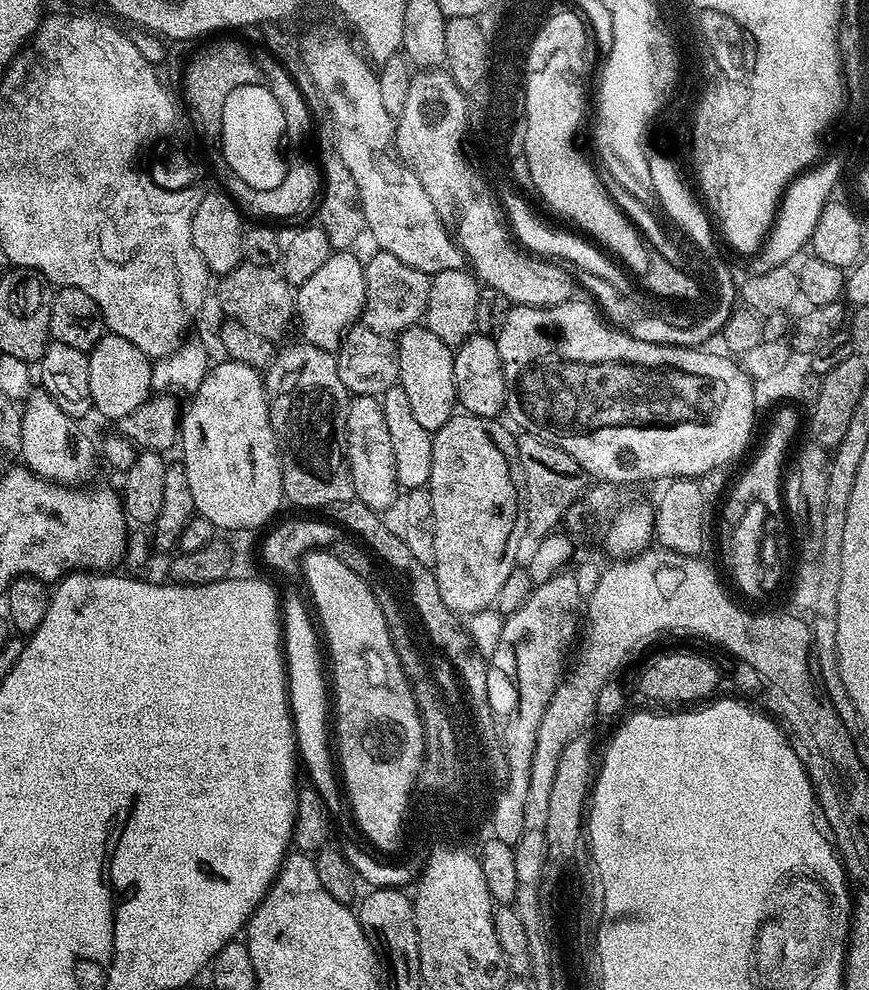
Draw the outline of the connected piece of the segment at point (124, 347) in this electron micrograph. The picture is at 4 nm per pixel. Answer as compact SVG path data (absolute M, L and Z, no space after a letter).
M105 334L88 353L88 365L92 406L106 419L118 422L149 400L153 391L151 380L153 361L146 354L142 354L142 350L134 346L134 342L126 342L126 338L121 336Z

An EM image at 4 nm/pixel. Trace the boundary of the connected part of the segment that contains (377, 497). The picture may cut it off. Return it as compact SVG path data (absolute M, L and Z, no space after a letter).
M352 396L348 401L348 417L346 418L346 430L348 431L348 465L350 466L350 478L352 479L352 491L355 499L361 500L368 508L373 508L373 513L384 514L392 503L397 503L398 500L398 485L396 482L396 471L394 470L394 445L390 442L390 429L386 426L386 414L382 414L382 406L380 405L379 399L375 396Z

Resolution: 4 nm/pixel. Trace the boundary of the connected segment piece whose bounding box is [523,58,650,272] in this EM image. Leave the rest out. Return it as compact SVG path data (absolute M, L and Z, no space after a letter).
M542 62L542 83L527 86L524 116L529 136L527 150L532 160L533 180L543 196L548 196L552 212L565 216L585 237L591 238L605 253L621 260L632 272L648 268L649 245L631 215L619 208L604 186L601 173L592 169L585 153L572 148L572 131L580 121L580 96L590 94L590 80L568 80L568 62Z

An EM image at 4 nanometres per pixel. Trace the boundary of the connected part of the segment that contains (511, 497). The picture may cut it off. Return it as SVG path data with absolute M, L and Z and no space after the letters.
M454 414L432 437L432 465L430 466L430 478L427 482L430 502L434 502L434 554L436 562L434 571L436 574L439 593L450 611L467 618L478 611L491 609L496 603L498 593L502 591L502 586L506 578L518 567L516 560L520 556L520 547L528 536L528 503L526 502L526 478L522 474L522 462L518 458L518 446L513 429L507 423L499 424L499 419L491 416L469 416L467 414Z

